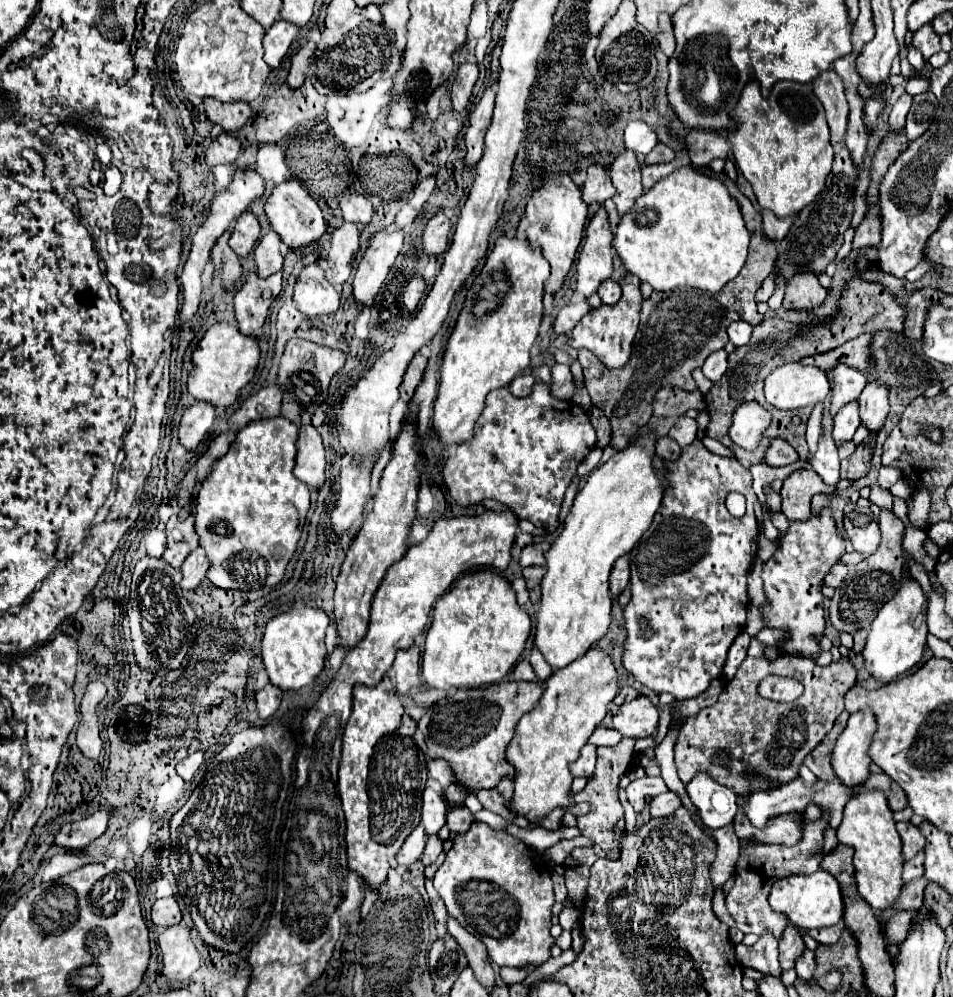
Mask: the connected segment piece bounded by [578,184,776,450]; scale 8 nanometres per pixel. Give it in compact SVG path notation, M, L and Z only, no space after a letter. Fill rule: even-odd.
M732 188L732 196L736 198L740 212L744 216L746 228L750 232L750 252L744 268L740 270L738 278L728 282L720 292L696 292L692 288L680 288L672 292L652 292L648 300L642 304L640 316L640 330L634 340L634 350L630 362L620 370L608 370L602 362L590 354L588 350L578 352L578 362L584 370L586 388L590 392L592 404L598 406L602 412L606 410L606 418L612 426L610 446L614 450L626 448L630 436L634 436L642 426L648 424L652 418L652 398L656 390L664 384L678 386L682 390L698 390L698 384L692 378L694 368L702 368L704 360L714 352L726 346L726 328L736 320L746 320L748 324L756 326L764 320L758 314L756 306L756 290L770 274L774 258L776 258L776 244L768 240L762 232L762 216L752 206L752 202L736 188Z

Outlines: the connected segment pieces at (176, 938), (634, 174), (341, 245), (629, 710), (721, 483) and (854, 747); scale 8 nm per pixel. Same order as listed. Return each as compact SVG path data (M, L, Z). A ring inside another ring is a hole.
M186 926L164 928L158 936L158 946L162 950L162 974L168 980L186 980L200 968L200 956Z
M624 150L618 158L614 158L614 162L610 164L610 176L618 192L612 200L618 208L618 214L624 216L632 208L634 200L644 192L640 182L640 162L636 160L636 152Z
M344 222L332 232L332 246L328 250L328 270L326 278L334 286L342 286L352 270L352 262L360 248L358 228L350 222Z
M638 696L616 710L614 728L634 740L654 736L658 730L658 708L646 696Z
M696 440L692 446L688 446L684 452L682 452L682 456L676 460L676 462L666 462L668 464L668 468L670 468L670 482L668 480L664 480L662 478L662 474L660 474L660 480L664 482L664 488L666 488L666 492L664 492L664 502L662 502L662 506L660 506L660 510L656 512L656 516L654 516L654 522L652 522L652 526L650 526L650 530L642 536L642 540L632 548L632 552L630 552L630 572L632 572L632 580L630 580L630 590L632 590L632 598L630 598L630 602L628 602L628 606L624 608L624 618L626 618L626 632L628 632L628 638L626 638L626 646L624 646L624 652L622 652L622 664L624 664L624 668L640 682L640 684L644 684L646 688L650 688L650 690L654 690L656 694L662 694L662 692L668 692L668 694L672 694L674 698L678 698L678 700L688 700L688 698L696 698L696 696L700 696L700 694L704 694L708 688L710 688L710 682L712 680L716 680L716 678L722 678L722 670L724 670L724 662L726 662L726 654L728 654L728 648L732 646L732 642L734 642L734 638L746 628L746 610L748 610L748 588L746 588L746 580L748 580L748 572L750 572L750 566L752 566L752 562L754 562L754 558L756 558L756 550L758 550L758 524L756 524L756 516L754 516L754 502L756 502L756 494L754 494L754 490L752 490L752 474L750 474L750 470L746 470L736 458L728 458L728 456L718 456L718 454L712 454L700 440ZM730 492L740 492L740 494L744 494L746 496L746 502L748 502L748 510L746 510L746 514L742 516L742 518L734 518L730 512L728 512L728 508L726 508L726 504L724 504L724 500L726 500L726 496L730 494Z
M870 708L850 714L848 726L840 734L832 756L832 768L844 784L862 784L868 778L868 766L872 762L868 750L874 730L878 730L878 724L874 722L874 712Z

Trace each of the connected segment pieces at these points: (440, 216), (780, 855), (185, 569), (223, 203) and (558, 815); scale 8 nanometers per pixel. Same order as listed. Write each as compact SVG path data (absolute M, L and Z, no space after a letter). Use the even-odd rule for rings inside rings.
M440 210L438 214L434 214L428 220L428 224L424 228L424 250L426 250L426 254L442 254L448 248L450 228L452 228L452 222L444 214L444 210Z
M822 814L822 818L818 822L804 822L804 838L800 844L796 846L778 846L778 844L744 844L740 842L740 858L736 864L736 884L734 888L728 892L726 896L726 906L730 916L736 920L738 928L748 934L756 934L762 936L766 930L774 932L778 938L782 936L788 918L780 912L774 912L768 904L768 892L770 886L784 876L790 874L814 874L820 868L822 856L820 856L820 848L822 848L822 830L828 826L828 814ZM818 850L816 856L812 856L812 852Z
M196 548L186 560L184 560L184 564L182 564L182 582L180 582L180 588L182 590L196 590L198 588L198 584L204 580L204 576L206 576L206 572L208 572L208 566L210 566L210 562L208 562L208 558L206 558L206 554L204 554L204 550L202 548Z
M238 166L236 172L234 172L234 180L232 184L228 186L226 192L218 192L208 208L208 214L204 216L202 224L198 226L194 238L192 238L192 248L190 248L190 254L184 262L184 268L182 268L182 276L180 276L180 282L182 282L182 288L184 288L184 304L182 304L182 310L180 310L180 320L188 322L192 320L192 316L198 312L198 304L200 304L200 292L202 292L202 282L200 282L200 276L202 276L202 270L210 258L210 250L212 246L216 244L216 240L228 232L236 218L248 210L248 206L252 202L256 202L258 198L264 196L264 188L266 188L266 180L256 172L256 170L250 170L250 168L244 168L244 166Z
M562 808L552 810L552 814L548 814L548 818L544 818L544 820L540 822L540 826L546 828L546 830L560 830L560 828L564 826L564 822L562 822L564 814L566 814L566 810L562 810Z

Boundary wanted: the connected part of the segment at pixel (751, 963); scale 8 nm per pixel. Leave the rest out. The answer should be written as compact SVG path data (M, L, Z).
M764 934L754 946L736 948L736 958L744 968L754 968L774 976L782 974L778 964L778 938L774 938L774 934Z

